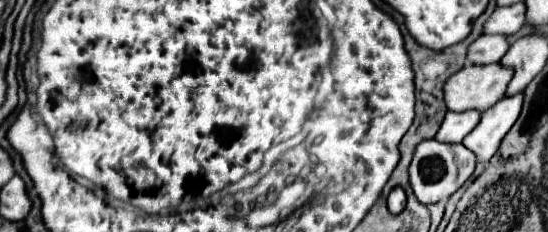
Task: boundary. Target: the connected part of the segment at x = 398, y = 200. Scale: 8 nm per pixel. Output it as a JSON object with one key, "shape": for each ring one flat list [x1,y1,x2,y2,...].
{"shape":[[395,187,395,189,389,193,389,197,387,197,389,211,391,211,393,215,401,213,401,211,405,209,405,201,407,201,407,197,405,197,405,191,403,191,401,187]]}

